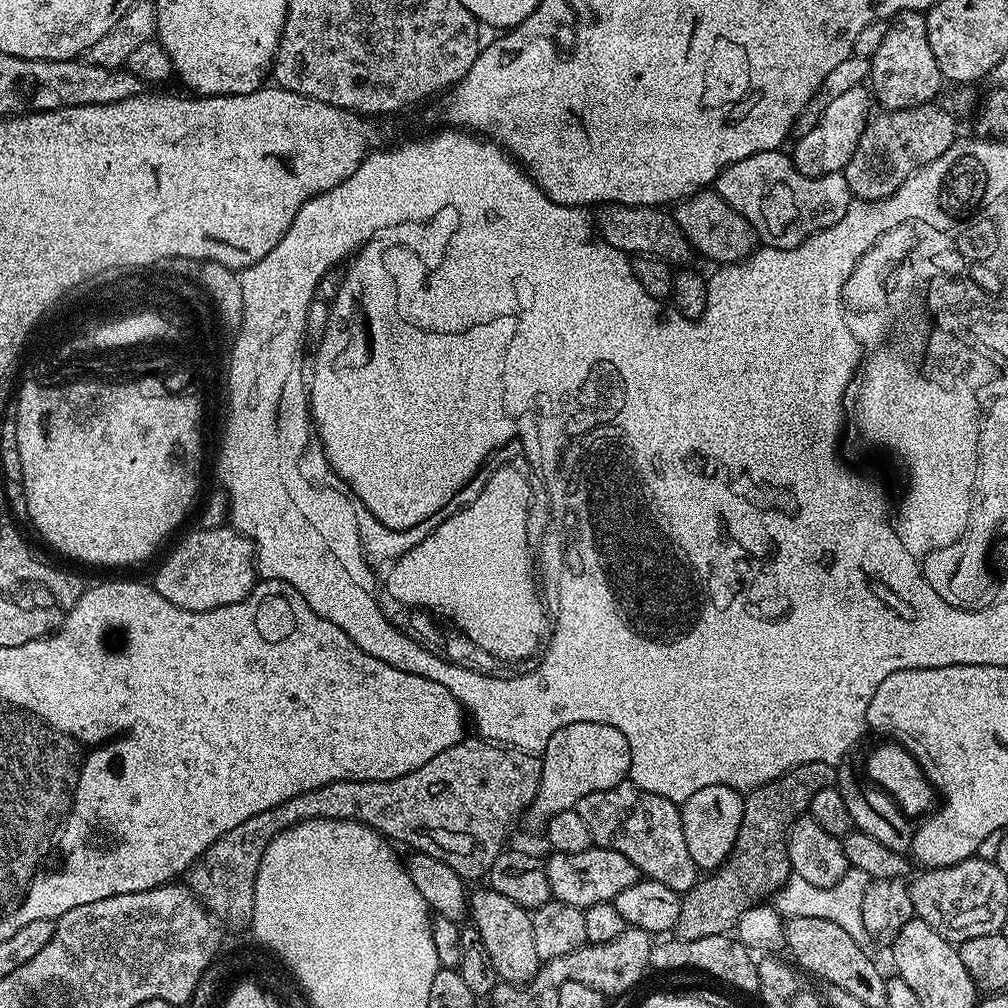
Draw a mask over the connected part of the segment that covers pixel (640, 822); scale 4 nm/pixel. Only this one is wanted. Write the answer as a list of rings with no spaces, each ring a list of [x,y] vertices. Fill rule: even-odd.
[[[618,782],[610,790],[586,794],[574,810],[586,822],[593,845],[630,858],[641,877],[662,882],[662,886],[670,886],[670,890],[681,894],[696,885],[698,869],[694,858],[690,858],[686,834],[682,834],[680,810],[674,802],[650,794],[634,783]]]

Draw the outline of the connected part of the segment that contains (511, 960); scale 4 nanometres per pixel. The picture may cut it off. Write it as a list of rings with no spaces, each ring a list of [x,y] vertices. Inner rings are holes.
[[[483,886],[470,896],[470,920],[482,934],[482,942],[490,958],[494,961],[494,970],[501,981],[509,984],[525,984],[534,974],[538,974],[541,960],[538,949],[534,947],[534,926],[532,912],[510,902],[506,894],[498,894],[491,886]]]

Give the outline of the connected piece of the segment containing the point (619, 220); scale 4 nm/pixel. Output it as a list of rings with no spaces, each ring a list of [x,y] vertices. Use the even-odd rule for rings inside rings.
[[[610,204],[601,207],[599,212],[600,217],[595,217],[594,224],[598,229],[600,239],[622,253],[657,256],[673,266],[687,265],[684,263],[694,256],[692,244],[686,238],[686,234],[682,234],[675,215],[663,207],[643,208],[642,206]]]

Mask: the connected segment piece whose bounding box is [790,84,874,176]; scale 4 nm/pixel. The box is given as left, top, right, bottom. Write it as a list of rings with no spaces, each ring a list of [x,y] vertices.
[[[864,84],[854,86],[853,89],[846,90],[840,97],[834,98],[834,102],[830,102],[830,106],[826,108],[822,118],[814,126],[814,130],[810,130],[804,136],[799,137],[795,141],[796,145],[790,148],[792,165],[807,176],[825,176],[835,172],[843,173],[844,167],[850,162],[850,158],[854,154],[854,146],[858,146],[858,138],[862,138],[862,130],[868,125],[870,119],[868,107],[873,107],[873,104],[873,97]]]

